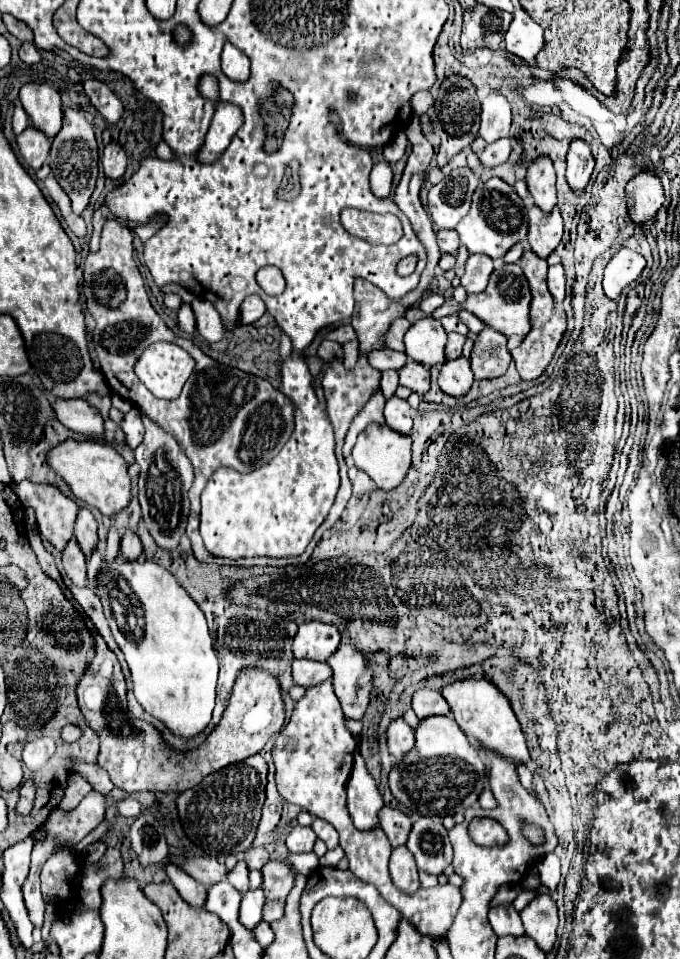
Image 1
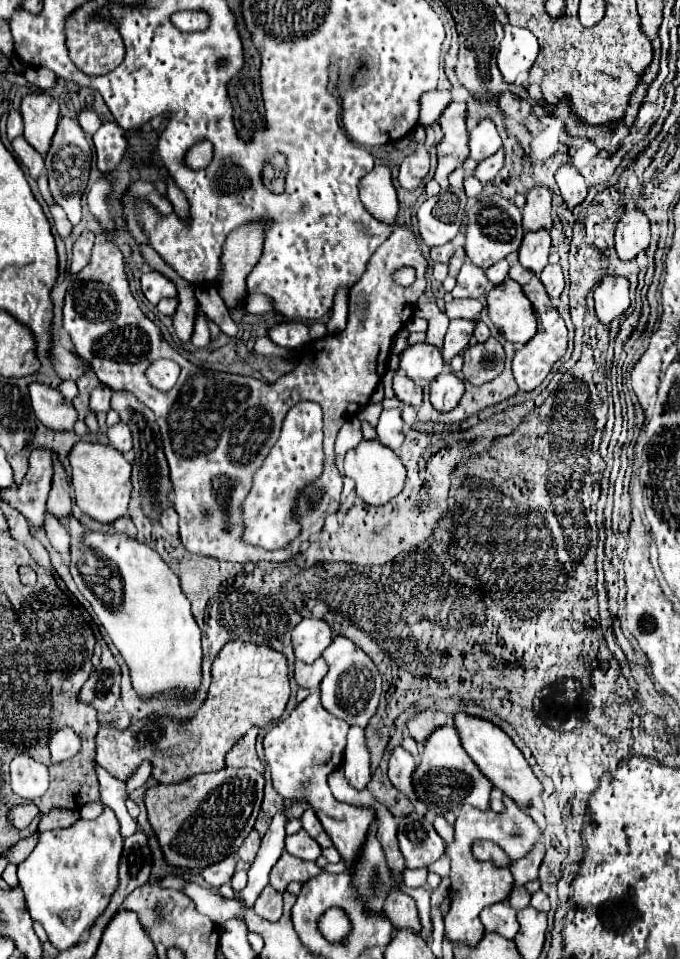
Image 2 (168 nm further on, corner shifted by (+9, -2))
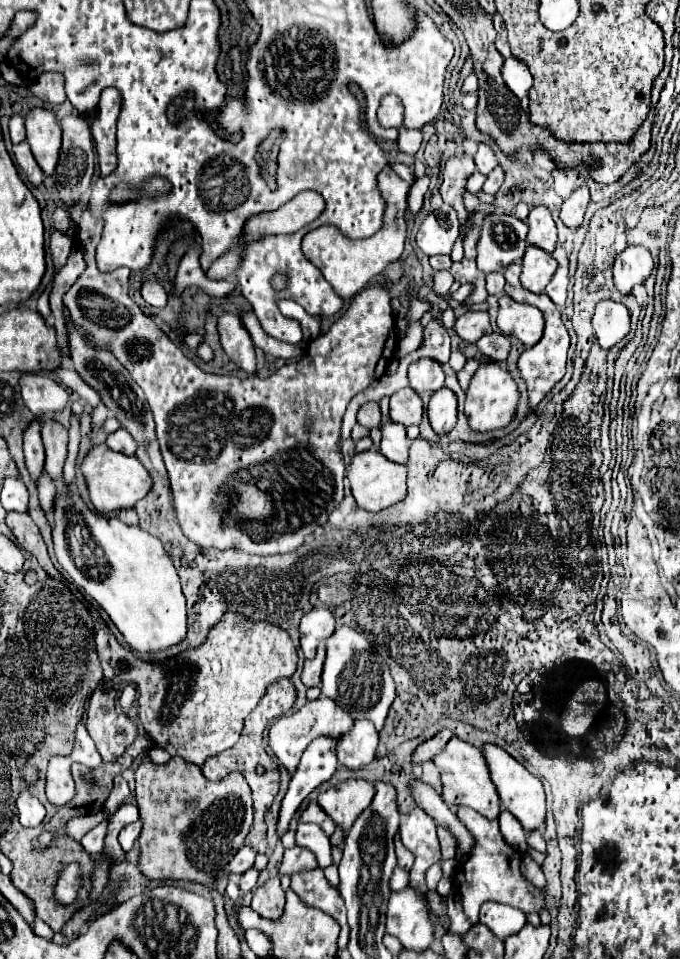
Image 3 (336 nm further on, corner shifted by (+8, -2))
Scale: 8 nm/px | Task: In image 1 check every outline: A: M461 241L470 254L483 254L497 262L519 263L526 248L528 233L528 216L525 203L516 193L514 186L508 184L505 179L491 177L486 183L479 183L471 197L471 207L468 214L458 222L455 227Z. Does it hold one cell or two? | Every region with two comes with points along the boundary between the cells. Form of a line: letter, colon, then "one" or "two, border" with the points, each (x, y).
A: two, border (525, 241), (518, 241), (505, 254), (502, 260)

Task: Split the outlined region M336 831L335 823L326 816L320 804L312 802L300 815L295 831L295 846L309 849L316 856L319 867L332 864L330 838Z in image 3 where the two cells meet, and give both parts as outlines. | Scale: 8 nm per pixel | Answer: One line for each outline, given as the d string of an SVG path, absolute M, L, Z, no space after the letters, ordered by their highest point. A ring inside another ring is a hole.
M312 802L300 815L300 823L315 823L321 827L322 831L326 833L327 837L331 837L334 831L336 831L335 823L333 823L330 817L326 816L320 804Z
M299 823L295 831L295 846L312 851L322 870L333 862L330 838L315 823Z

